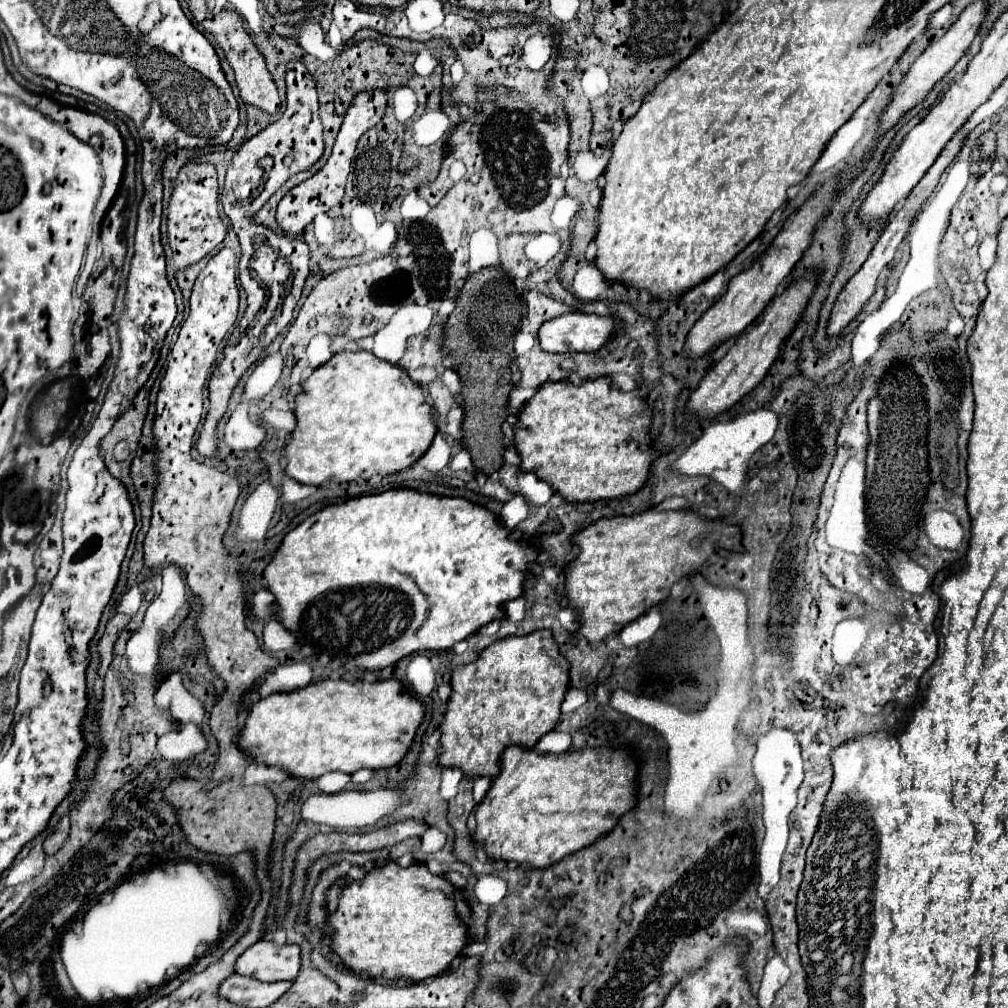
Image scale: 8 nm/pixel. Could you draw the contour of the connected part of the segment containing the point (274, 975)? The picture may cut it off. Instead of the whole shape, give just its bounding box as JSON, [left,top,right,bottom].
[234,940,300,982]

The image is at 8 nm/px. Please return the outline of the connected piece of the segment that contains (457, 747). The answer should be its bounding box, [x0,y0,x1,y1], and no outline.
[438,630,568,778]

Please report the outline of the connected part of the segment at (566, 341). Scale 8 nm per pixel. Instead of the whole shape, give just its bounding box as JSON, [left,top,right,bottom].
[538,312,614,352]

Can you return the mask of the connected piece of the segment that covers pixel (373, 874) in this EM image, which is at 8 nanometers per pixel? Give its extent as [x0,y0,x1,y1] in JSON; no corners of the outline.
[328,862,468,982]

